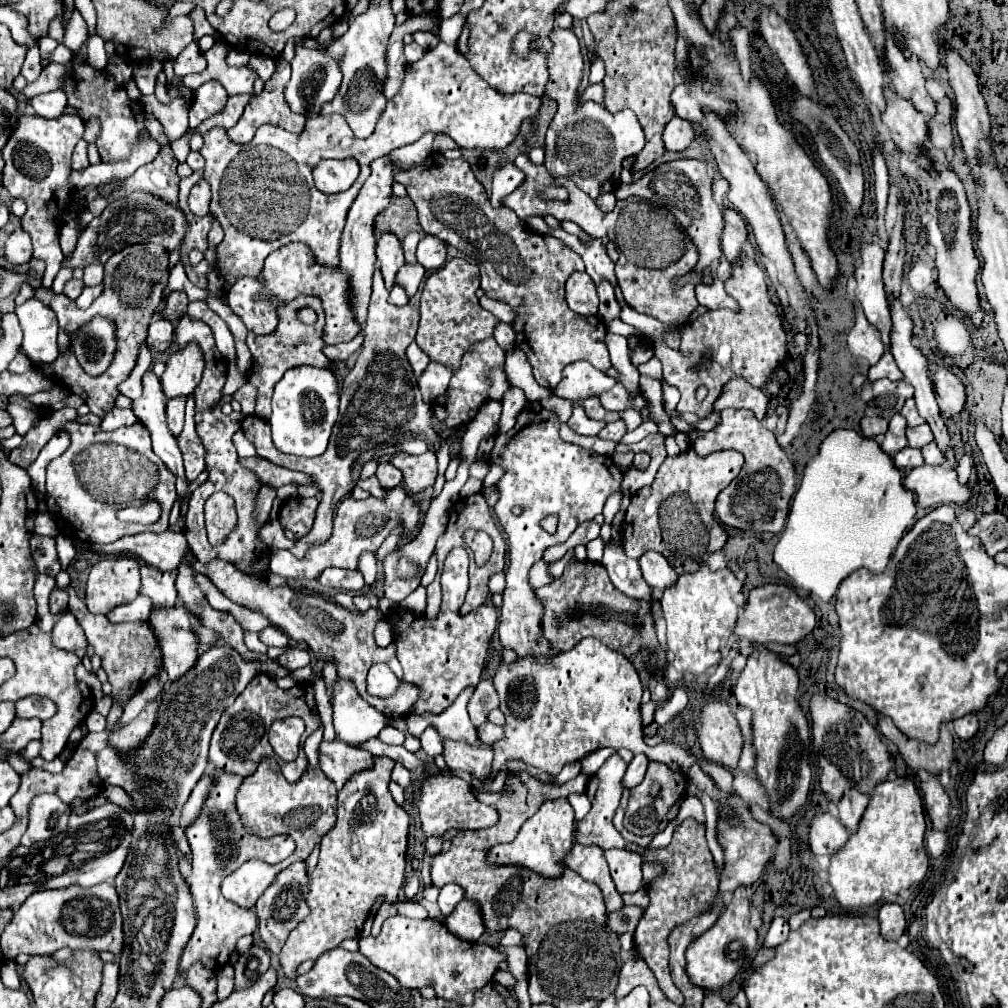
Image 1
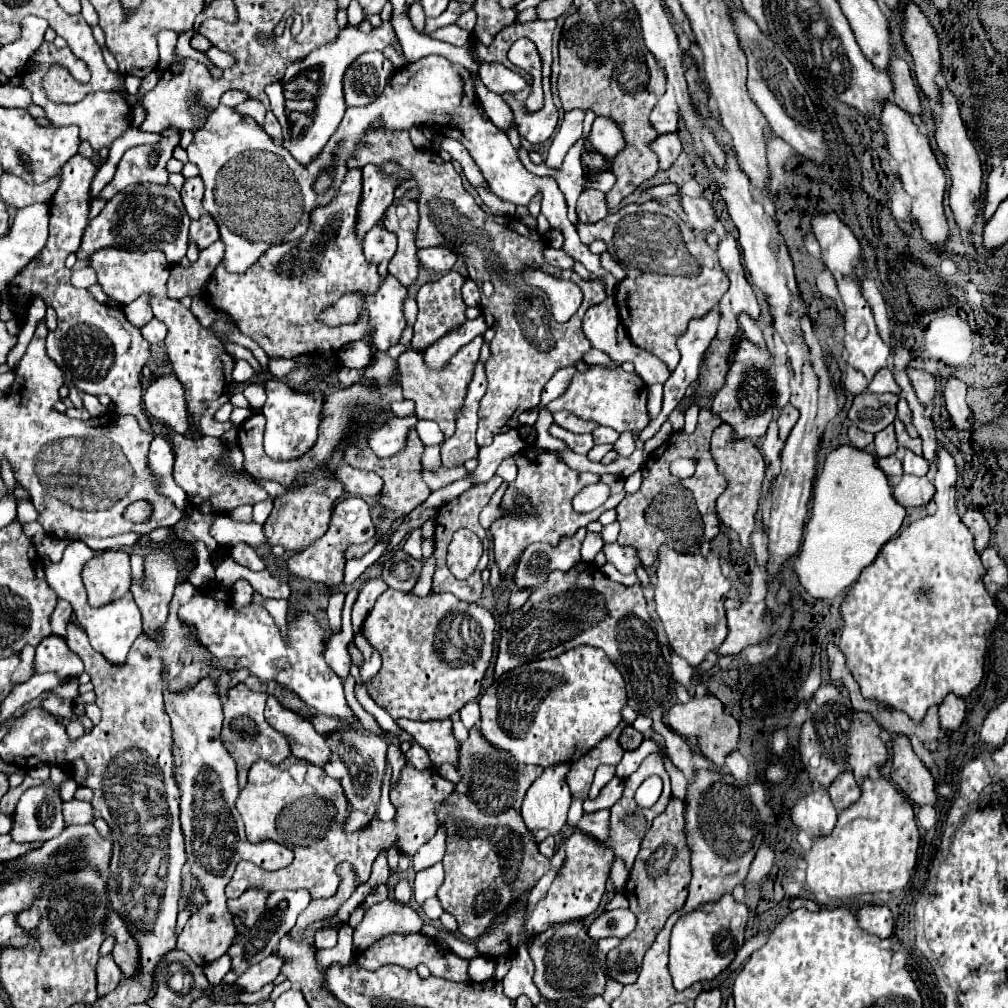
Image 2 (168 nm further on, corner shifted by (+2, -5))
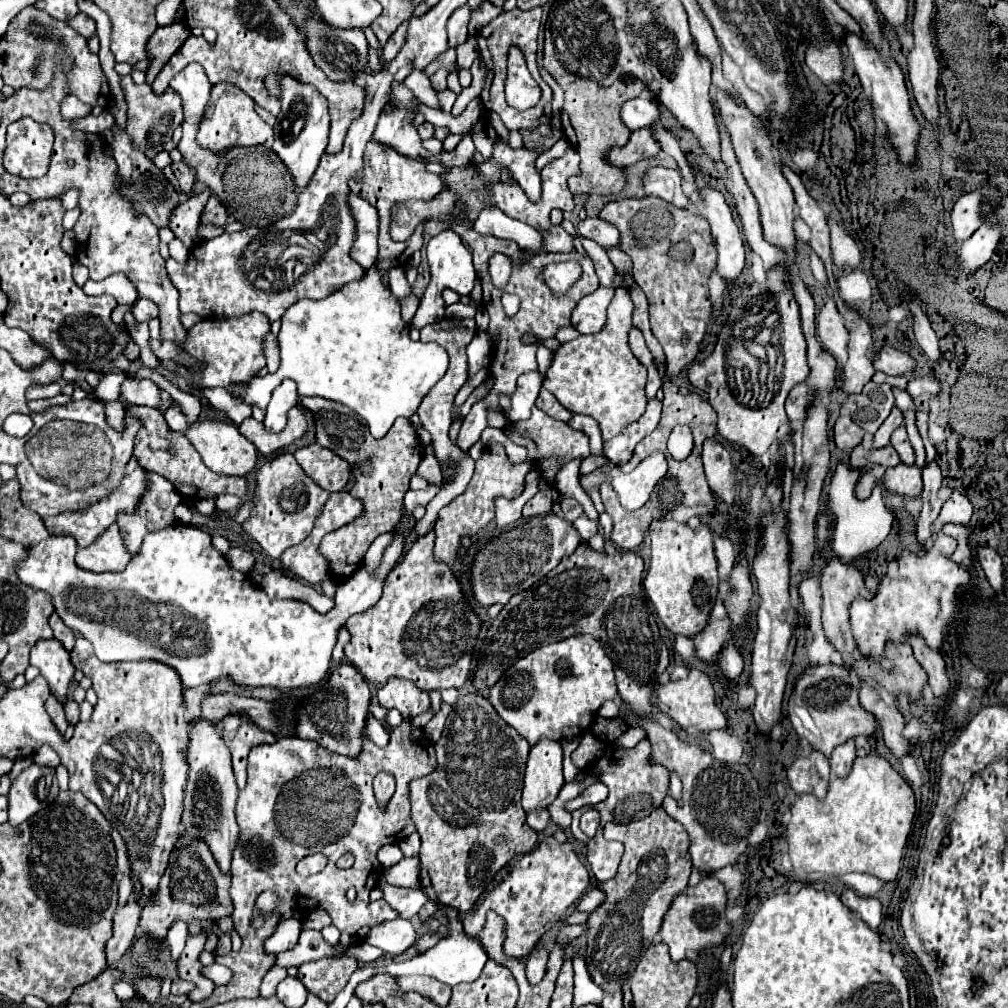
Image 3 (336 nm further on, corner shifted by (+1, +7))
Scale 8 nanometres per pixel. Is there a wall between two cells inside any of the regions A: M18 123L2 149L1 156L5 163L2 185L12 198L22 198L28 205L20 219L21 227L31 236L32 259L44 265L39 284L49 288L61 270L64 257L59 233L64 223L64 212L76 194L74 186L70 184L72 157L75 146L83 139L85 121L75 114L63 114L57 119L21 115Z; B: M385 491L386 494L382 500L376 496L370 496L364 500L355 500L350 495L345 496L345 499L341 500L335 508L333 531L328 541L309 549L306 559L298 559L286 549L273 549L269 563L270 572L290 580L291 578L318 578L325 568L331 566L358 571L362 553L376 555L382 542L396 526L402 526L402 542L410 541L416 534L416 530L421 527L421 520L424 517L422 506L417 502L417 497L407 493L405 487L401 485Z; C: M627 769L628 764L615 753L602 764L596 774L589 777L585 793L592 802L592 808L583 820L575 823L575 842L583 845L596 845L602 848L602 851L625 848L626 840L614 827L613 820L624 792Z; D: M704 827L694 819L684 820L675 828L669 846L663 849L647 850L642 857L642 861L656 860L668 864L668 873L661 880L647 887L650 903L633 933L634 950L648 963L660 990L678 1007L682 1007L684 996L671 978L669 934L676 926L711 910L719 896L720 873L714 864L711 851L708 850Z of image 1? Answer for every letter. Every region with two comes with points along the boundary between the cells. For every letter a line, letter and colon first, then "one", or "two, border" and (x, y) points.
A: one
B: one
C: one
D: one

